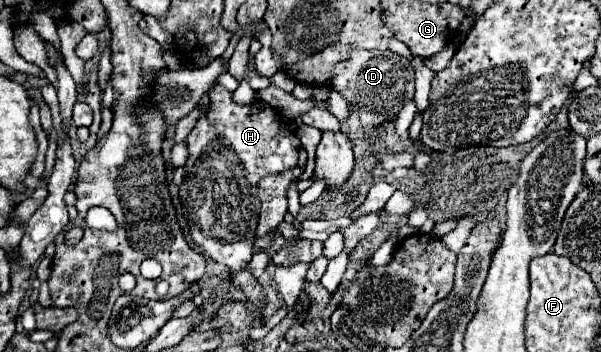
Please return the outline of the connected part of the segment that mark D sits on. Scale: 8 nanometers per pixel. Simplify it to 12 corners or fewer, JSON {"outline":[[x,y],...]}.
{"outline":[[350,51],[332,87],[366,137],[414,97],[410,59]]}

